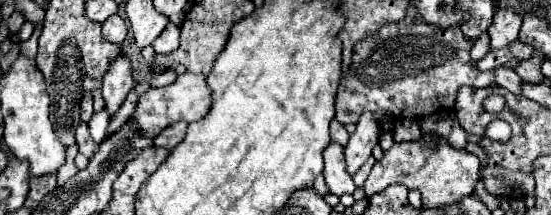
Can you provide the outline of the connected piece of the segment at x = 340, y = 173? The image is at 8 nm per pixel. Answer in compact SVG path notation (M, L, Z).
M331 142L325 148L323 154L325 160L325 168L323 168L323 176L325 176L325 184L329 188L331 194L335 196L343 196L343 194L353 194L353 190L357 188L353 184L353 178L347 172L345 166L345 158L343 158L343 148L335 142Z

